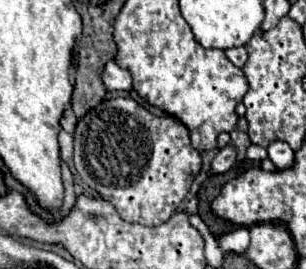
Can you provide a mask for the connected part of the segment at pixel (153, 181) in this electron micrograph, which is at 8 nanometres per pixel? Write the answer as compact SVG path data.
M111 98L91 108L75 128L73 164L83 184L111 202L127 222L159 226L173 216L201 168L187 128L171 116L153 116L133 98Z

